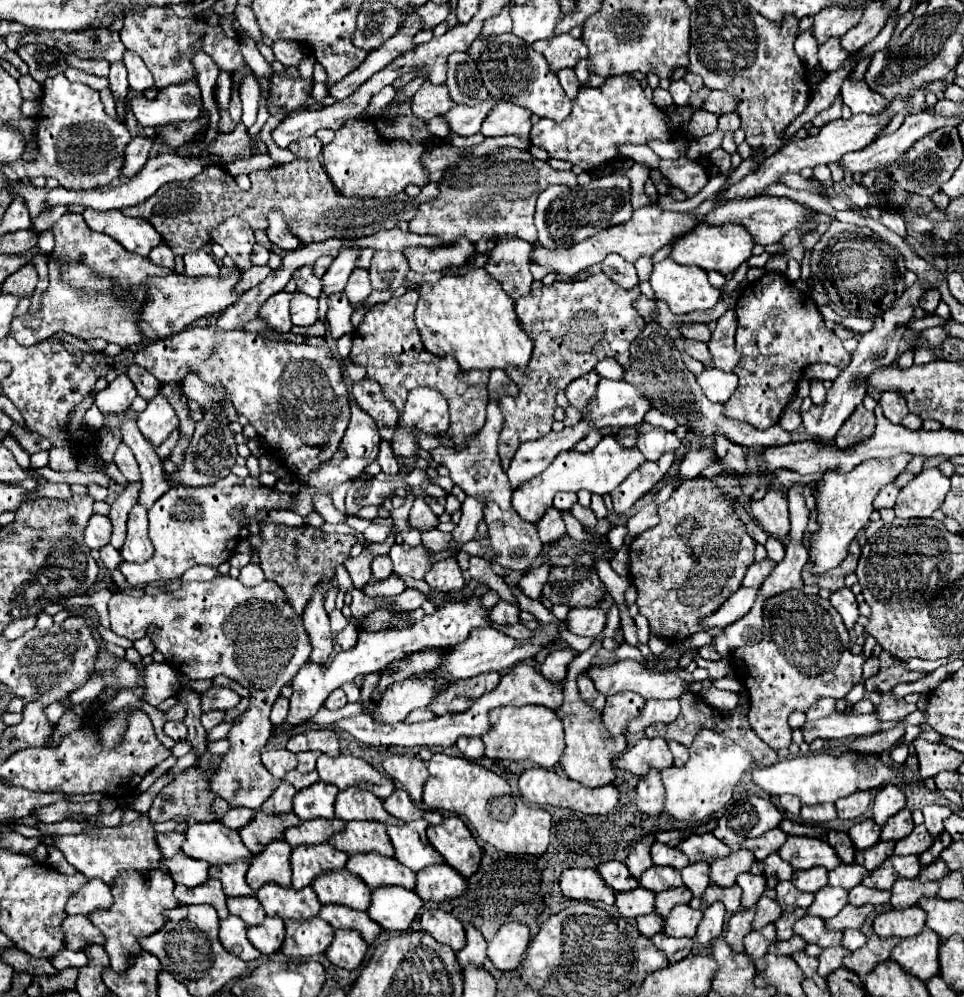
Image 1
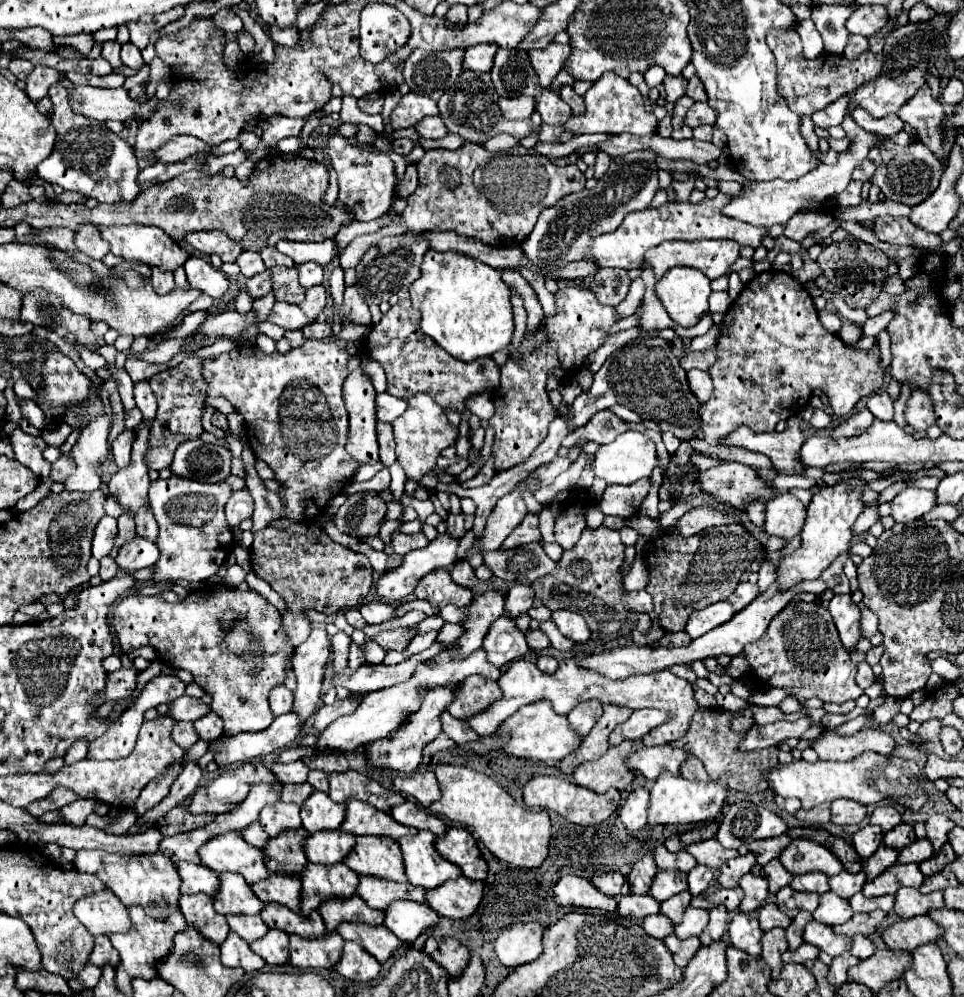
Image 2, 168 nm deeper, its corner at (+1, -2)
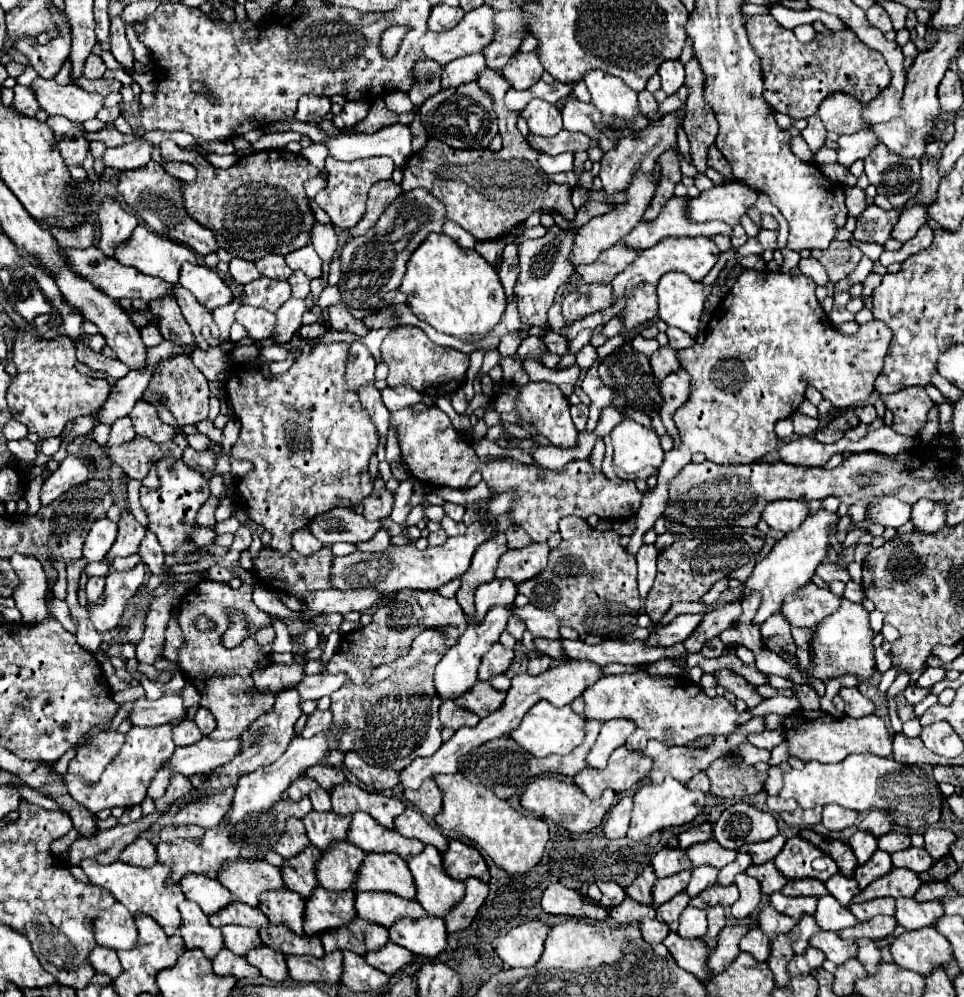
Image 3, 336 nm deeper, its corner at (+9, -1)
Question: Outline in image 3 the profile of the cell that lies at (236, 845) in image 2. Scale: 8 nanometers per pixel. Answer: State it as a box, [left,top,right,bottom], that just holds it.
[218,861,284,907]

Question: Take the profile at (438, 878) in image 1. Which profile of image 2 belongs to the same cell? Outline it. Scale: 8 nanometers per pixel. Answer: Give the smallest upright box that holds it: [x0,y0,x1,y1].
[426,876,484,918]

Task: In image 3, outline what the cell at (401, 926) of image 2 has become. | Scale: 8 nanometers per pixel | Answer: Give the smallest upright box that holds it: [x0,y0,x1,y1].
[390,917,446,959]

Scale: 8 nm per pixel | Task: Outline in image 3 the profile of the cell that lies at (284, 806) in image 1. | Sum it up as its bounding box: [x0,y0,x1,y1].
[274,819,310,859]

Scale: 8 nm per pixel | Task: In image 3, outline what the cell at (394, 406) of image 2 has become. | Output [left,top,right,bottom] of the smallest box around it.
[382,385,422,411]

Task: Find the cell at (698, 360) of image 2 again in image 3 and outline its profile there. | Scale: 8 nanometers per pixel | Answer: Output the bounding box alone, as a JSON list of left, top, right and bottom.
[650,347,678,381]

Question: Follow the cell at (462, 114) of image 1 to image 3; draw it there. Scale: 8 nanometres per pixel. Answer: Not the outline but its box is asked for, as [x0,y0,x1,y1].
[322,125,412,167]

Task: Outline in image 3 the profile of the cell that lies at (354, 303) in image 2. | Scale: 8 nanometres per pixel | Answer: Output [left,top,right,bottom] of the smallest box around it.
[328,303,370,335]

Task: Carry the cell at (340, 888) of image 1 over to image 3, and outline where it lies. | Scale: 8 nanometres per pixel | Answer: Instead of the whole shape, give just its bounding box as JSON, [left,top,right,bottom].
[320,917,390,955]

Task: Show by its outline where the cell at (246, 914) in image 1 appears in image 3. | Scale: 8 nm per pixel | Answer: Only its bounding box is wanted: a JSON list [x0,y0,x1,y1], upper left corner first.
[222,925,262,957]

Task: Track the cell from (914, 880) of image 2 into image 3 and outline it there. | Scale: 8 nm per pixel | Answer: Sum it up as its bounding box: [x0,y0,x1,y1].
[852,869,920,903]

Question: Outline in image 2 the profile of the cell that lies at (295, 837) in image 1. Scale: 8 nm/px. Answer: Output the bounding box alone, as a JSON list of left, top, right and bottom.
[304,830,354,866]

